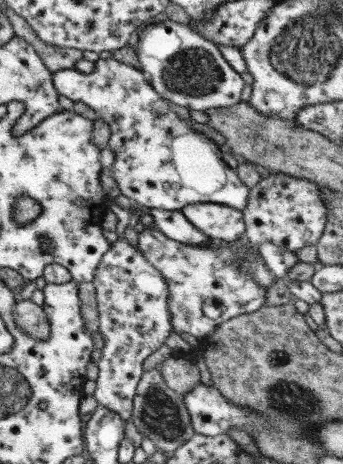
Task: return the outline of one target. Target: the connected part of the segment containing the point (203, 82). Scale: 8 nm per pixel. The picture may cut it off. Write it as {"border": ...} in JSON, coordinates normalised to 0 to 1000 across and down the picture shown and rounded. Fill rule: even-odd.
{"border":[[[484,39],[475,47],[429,50],[405,65],[408,86],[394,116],[440,185],[490,220],[551,237],[601,237],[694,224],[714,185],[703,159],[682,153],[638,103],[583,75],[571,63]]]}

